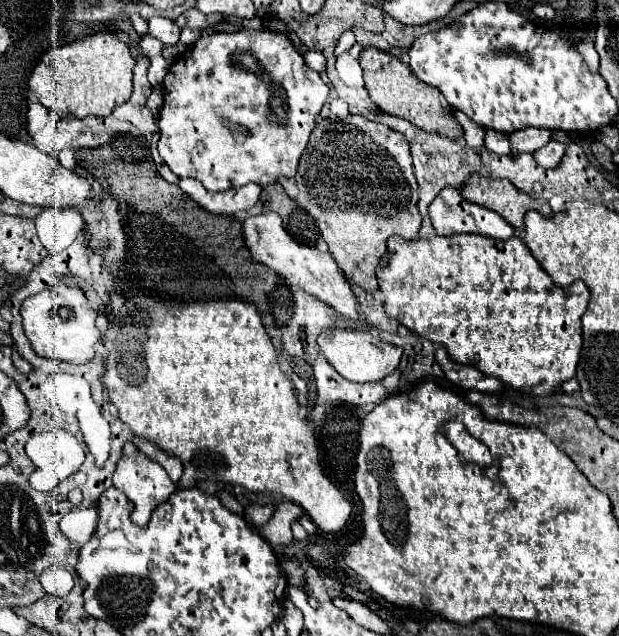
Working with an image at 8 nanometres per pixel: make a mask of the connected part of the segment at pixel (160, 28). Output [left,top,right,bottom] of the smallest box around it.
[149,16,181,46]

